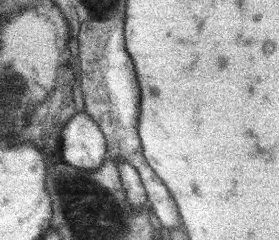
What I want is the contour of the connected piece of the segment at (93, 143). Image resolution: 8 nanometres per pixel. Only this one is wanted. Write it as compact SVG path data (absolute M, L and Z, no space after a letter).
M87 111L75 113L62 130L61 157L84 171L97 170L108 156L108 142L101 127Z

